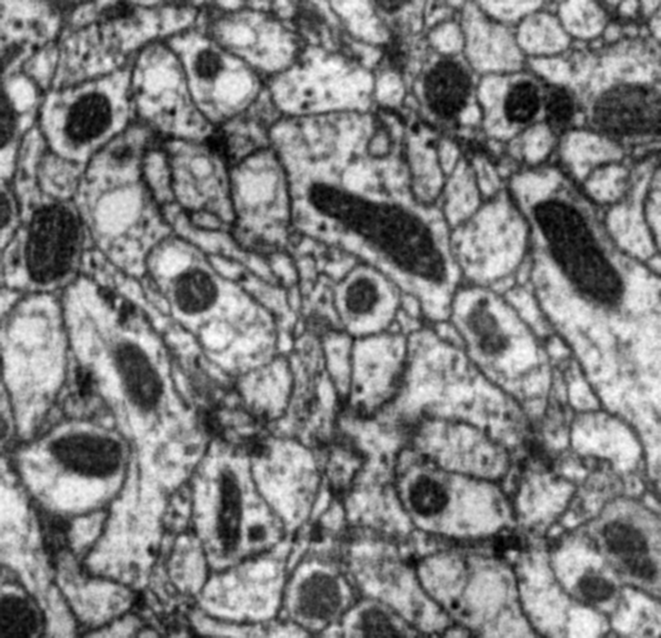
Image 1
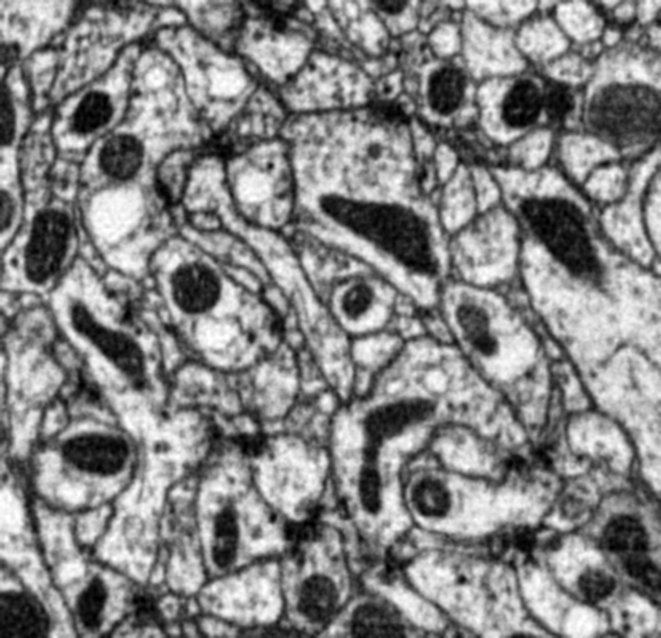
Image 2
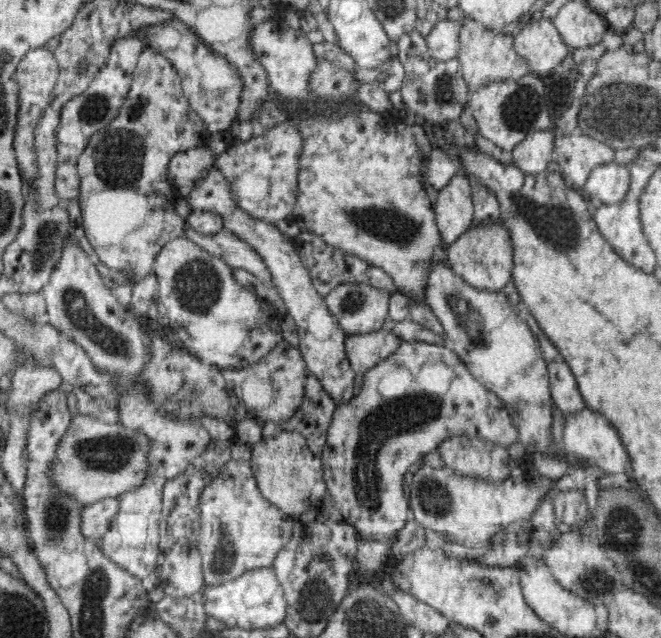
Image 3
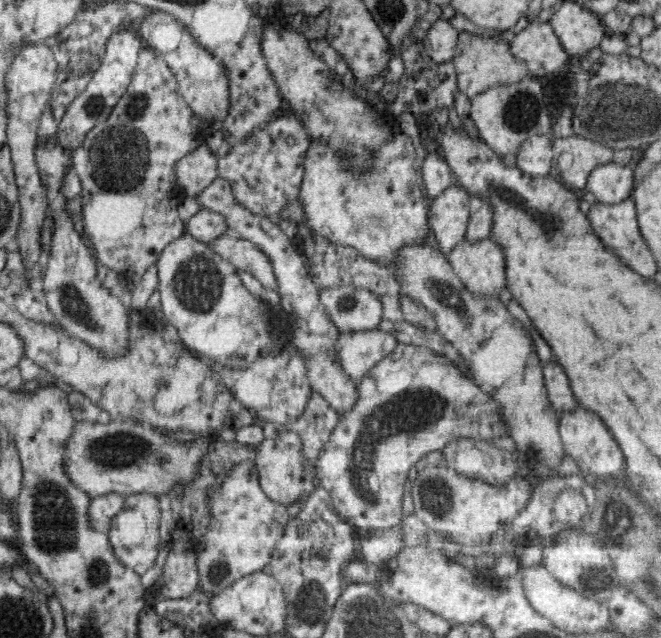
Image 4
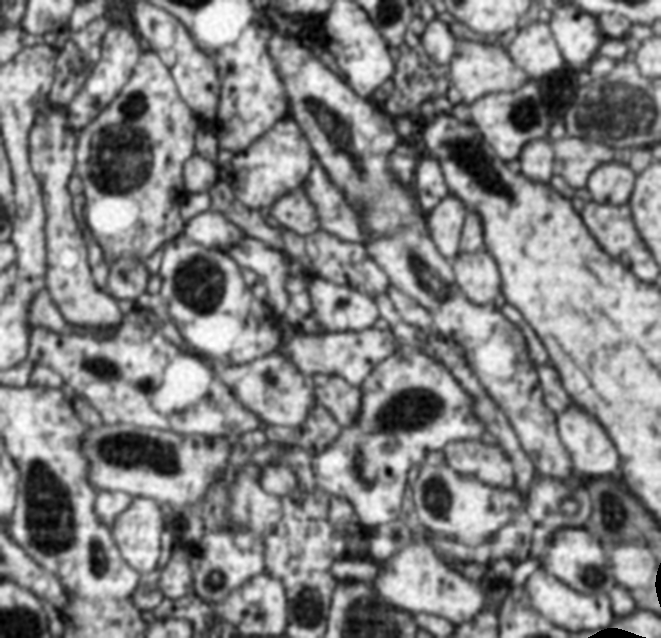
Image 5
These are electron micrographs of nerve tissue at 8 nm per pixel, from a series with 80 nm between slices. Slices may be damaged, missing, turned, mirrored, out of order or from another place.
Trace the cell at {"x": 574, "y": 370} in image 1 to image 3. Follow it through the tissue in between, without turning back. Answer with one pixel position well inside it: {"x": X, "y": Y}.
{"x": 566, "y": 397}

